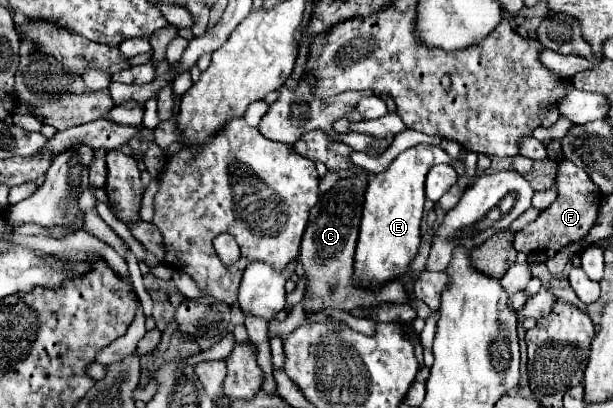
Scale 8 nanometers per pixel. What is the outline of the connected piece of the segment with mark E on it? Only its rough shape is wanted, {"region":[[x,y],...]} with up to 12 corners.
{"region":[[415,145],[369,179],[355,281],[381,287],[421,243],[425,177],[451,163]]}

